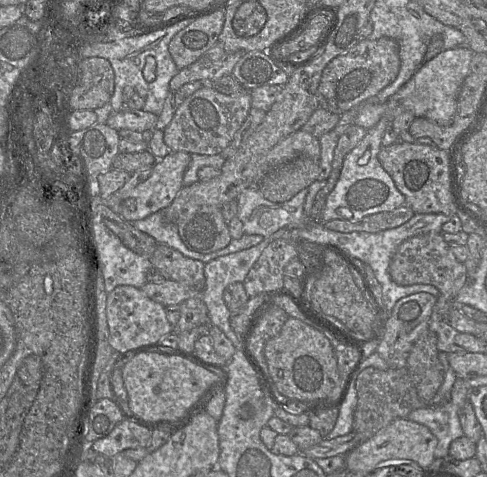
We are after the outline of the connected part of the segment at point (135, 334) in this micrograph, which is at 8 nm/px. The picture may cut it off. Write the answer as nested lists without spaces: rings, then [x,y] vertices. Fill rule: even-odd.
[[[120,285],[105,298],[105,324],[108,342],[117,355],[140,346],[156,344],[163,336],[173,332],[166,316],[165,306],[148,298],[140,288]]]

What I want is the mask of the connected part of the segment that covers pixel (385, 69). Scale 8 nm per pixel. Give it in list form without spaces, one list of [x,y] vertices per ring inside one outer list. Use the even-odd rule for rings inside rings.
[[[391,38],[362,40],[346,54],[335,57],[324,68],[317,88],[318,107],[342,115],[391,84],[400,69],[399,46]]]

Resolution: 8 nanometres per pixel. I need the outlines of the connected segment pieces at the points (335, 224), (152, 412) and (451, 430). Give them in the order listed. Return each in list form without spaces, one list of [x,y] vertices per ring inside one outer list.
[[[403,205],[392,211],[366,216],[359,221],[330,220],[323,222],[323,225],[327,229],[341,233],[377,233],[387,229],[397,228],[405,224],[414,214],[414,211],[410,207]]]
[[[153,351],[133,355],[122,367],[120,375],[129,410],[148,423],[180,423],[221,381],[215,373],[185,358]]]
[[[451,401],[412,410],[406,419],[426,426],[437,438],[435,458],[449,455],[451,442],[464,436],[457,409]]]

